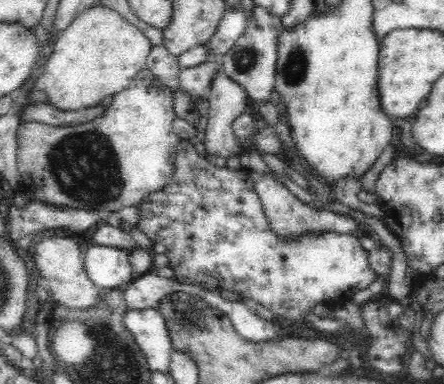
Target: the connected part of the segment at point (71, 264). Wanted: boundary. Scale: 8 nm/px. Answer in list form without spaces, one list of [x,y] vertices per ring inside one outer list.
[[[46,232],[36,246],[34,259],[36,267],[47,281],[47,290],[51,291],[53,299],[58,304],[71,309],[87,309],[95,307],[101,301],[103,292],[89,279],[83,265],[84,255],[72,238]]]

